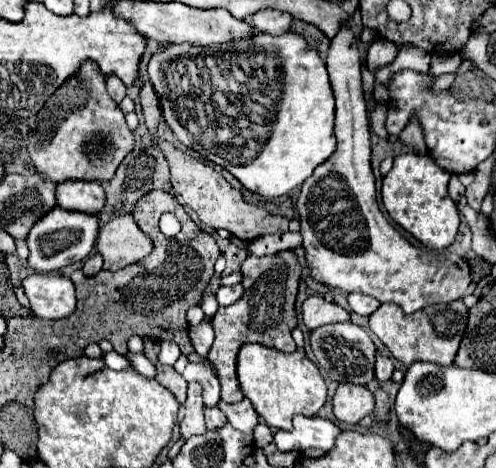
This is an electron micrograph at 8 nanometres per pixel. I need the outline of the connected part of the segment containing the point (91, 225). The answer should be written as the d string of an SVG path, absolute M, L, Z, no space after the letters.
M59 206L51 208L51 212L47 212L45 216L41 216L33 226L31 232L27 236L27 246L29 246L29 264L37 270L37 272L51 272L51 270L59 270L67 264L79 262L83 260L95 244L97 238L97 216L91 214L81 214L81 212L71 212L71 210L63 210Z

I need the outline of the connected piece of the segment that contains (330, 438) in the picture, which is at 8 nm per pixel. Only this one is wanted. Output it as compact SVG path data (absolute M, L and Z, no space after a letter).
M295 416L293 430L277 430L273 442L279 450L305 450L305 448L321 448L325 452L333 450L335 440L341 428L325 418L319 416Z

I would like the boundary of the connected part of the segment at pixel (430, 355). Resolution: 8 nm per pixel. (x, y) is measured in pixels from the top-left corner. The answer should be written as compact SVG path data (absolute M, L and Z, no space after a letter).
M455 300L451 304L427 306L413 314L405 314L397 304L389 302L381 304L369 316L369 328L373 330L373 334L389 348L391 356L403 366L411 366L417 360L451 366L457 356L465 326L467 326L467 308L463 300Z

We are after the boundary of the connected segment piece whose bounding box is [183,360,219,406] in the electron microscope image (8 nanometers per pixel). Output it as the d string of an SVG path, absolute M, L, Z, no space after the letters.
M209 360L205 362L189 362L183 378L187 382L199 382L203 386L203 402L205 406L215 406L219 402L219 380Z

